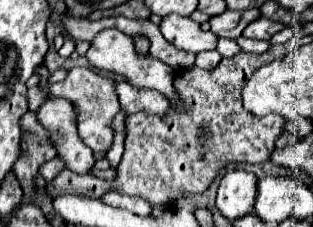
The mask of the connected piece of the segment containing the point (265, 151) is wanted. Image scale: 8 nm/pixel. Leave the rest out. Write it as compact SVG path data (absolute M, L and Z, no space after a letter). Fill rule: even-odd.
M271 47L263 55L237 53L235 57L221 59L215 69L191 67L177 73L173 87L185 107L183 111L169 101L169 111L159 117L149 111L131 113L127 117L125 153L117 165L117 179L103 181L93 175L75 175L63 169L57 179L47 183L47 195L57 197L65 189L77 189L77 193L89 193L89 197L101 197L107 191L121 191L125 195L141 195L153 205L173 205L185 195L203 193L217 173L229 163L265 163L269 161L275 141L285 129L285 119L279 115L255 117L241 105L243 85L251 73L261 65L283 57L287 49Z

